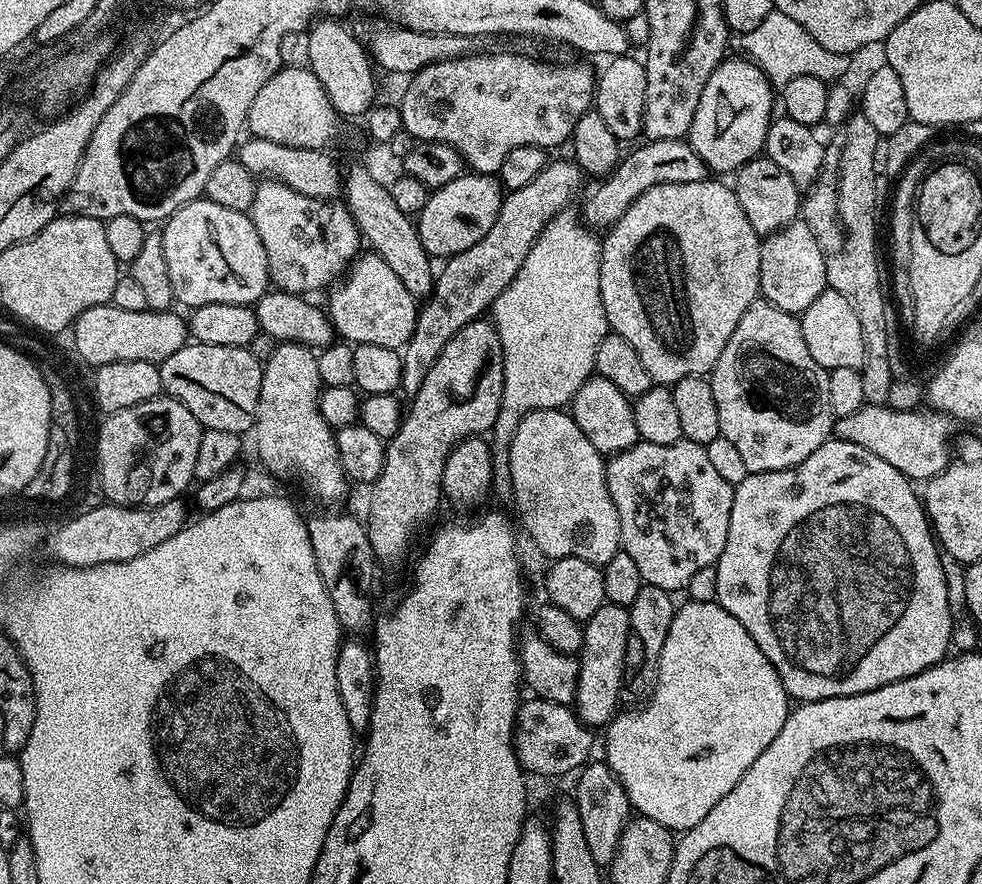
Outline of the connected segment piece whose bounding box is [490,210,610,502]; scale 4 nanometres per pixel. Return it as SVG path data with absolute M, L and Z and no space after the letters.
M572 210L559 212L542 230L534 246L530 246L530 254L526 254L526 262L522 262L510 286L506 286L506 290L502 290L502 294L498 294L498 298L492 303L490 320L501 340L504 359L501 408L498 410L496 424L490 431L492 492L500 500L512 500L508 447L512 444L514 430L518 430L518 422L534 410L563 409L571 405L580 387L593 375L598 344L610 331L600 289L600 245L597 233L585 226L577 213L575 216Z

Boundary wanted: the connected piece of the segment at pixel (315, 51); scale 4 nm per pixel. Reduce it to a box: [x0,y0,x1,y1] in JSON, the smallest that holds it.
[307,18,377,117]

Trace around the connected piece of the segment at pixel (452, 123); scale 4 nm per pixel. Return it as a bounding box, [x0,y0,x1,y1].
[398,50,597,174]

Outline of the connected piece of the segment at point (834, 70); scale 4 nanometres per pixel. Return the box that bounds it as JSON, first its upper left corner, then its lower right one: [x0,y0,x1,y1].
[734,9,853,88]

